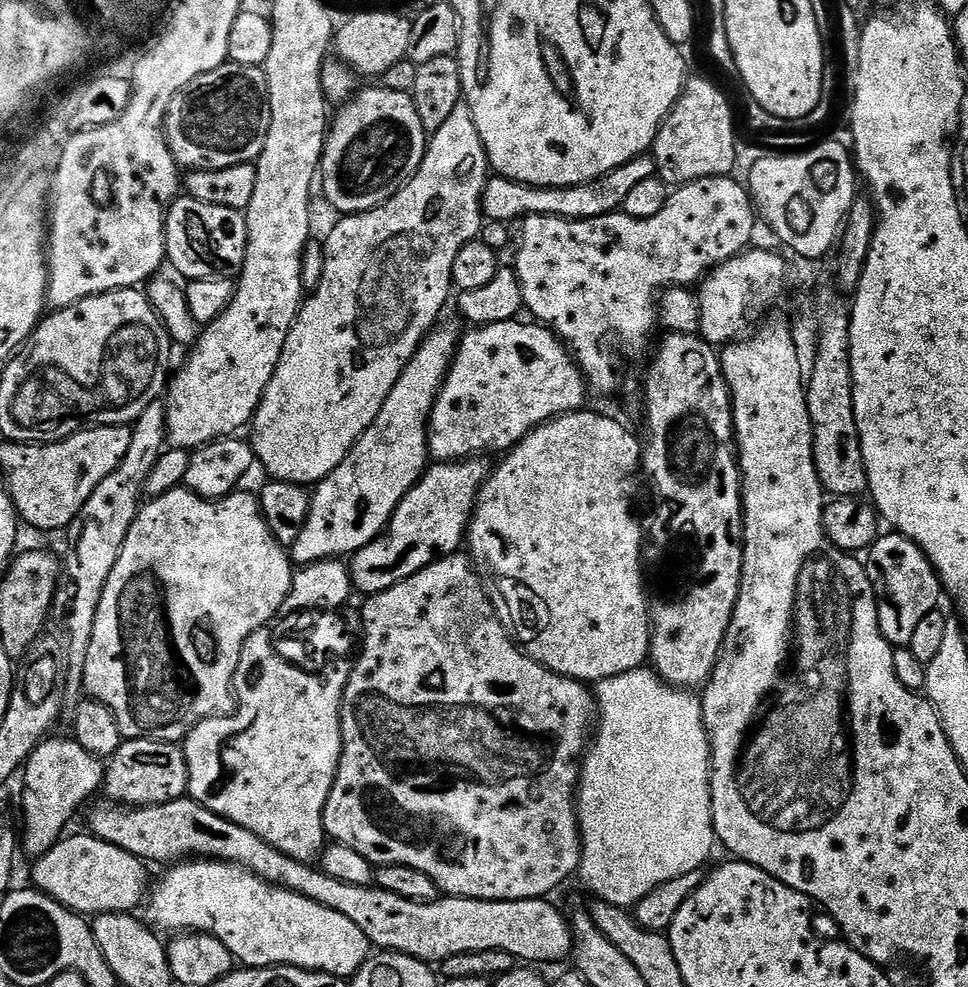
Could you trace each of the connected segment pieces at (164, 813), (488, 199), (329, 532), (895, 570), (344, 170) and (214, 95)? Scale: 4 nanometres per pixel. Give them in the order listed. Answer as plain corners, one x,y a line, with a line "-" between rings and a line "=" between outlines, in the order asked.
191,798
175,800
174,802
166,802
165,804
156,804
153,808
134,808
131,810
125,810
121,807
121,805
113,804
111,802
103,803
104,804
98,805
97,808
94,809
88,816
87,831
91,833
91,835
97,836
99,840
110,842
114,846
118,846
122,850
126,850
130,854
134,854
139,860
143,860
145,862
153,862
152,860
183,862
189,858
203,858
205,860
224,860
228,864
237,864
246,870
250,870
258,878
262,878
271,884
277,884
279,888
285,888
291,892
302,894
306,898
310,898
314,902
318,902
330,910
338,910
338,914
342,914
345,918
350,918
350,922
354,922
354,926
358,926
358,930
362,930
362,934
366,934
368,941
380,950
401,952
402,954
413,956
414,958
418,958
419,960
423,960
425,962
433,962
432,960
436,960
436,962
443,962
446,958
454,958
454,954
470,954
471,952
485,952
486,950
502,950
506,954
516,957
517,961
527,962
532,966
552,964
555,960
566,959
567,956
569,959
574,952
574,933
570,927
569,921
566,919
566,916
563,916
563,914
555,908
554,905
547,904
549,901
544,898
539,900
466,900
463,898
437,898
435,900
431,900
429,904
423,904
422,902
414,902
413,900
407,900
406,898
398,898
398,894
390,894
386,890
382,890
381,888
375,886
363,888
362,886
350,886
349,884
338,882
334,878
327,876
319,867
313,866
311,863
303,860
295,860
286,854
282,854
282,850
278,850
274,846
270,846
270,842
266,842
262,838
258,838
258,834
254,834
250,830
246,830
242,826
238,826
234,822
230,822
225,816
219,816
210,810
206,810
199,804
199,802
=
651,154
630,158
630,162
602,174
596,180
578,186
536,188
533,184
523,184
517,180
508,180
505,176
493,175
484,188
480,207
488,220
505,222
520,222
525,216
557,216
567,220
602,218
611,212
621,211
626,197
651,176
656,176
656,159
=
443,324
425,336
398,382
394,382
394,390
390,390
386,402
382,402
378,418
374,418
371,426
360,435
346,459
315,485
306,526
302,534
298,534
298,542
290,546
293,565
348,558
353,552
362,550
387,529
402,498
429,467
428,419
448,377
462,335
461,329
=
892,530
877,536
871,548
867,549
866,567
868,577
874,586
878,606
878,626
893,646
906,646
914,638
914,629
926,614
937,611
936,604
942,597
939,576
926,558
926,554
910,538
=
377,86
377,88
368,88
365,90
357,91
356,95
351,100
347,101
343,105
344,108
340,113
335,113
334,119
331,121
328,129
328,134
324,142
324,153
320,159
320,166
318,169
318,184
324,187
323,198
329,205
336,208
341,214
355,214
358,212
368,212
372,208
376,208
379,204
386,203
390,197
397,192
400,188
403,188
405,184
411,180
413,174
418,170
418,166
422,162
424,152
428,148
428,142
430,139
429,133
424,131
422,126
422,118
418,118
418,110
414,106
411,95
407,92
395,92
389,88
383,86
=
229,62
218,70
210,70
210,74
202,74
202,78
194,78
190,86
174,94
174,102
170,102
170,110
164,120
164,131
172,156
181,169
213,172
255,162
262,154
262,146
266,146
271,117
263,67

